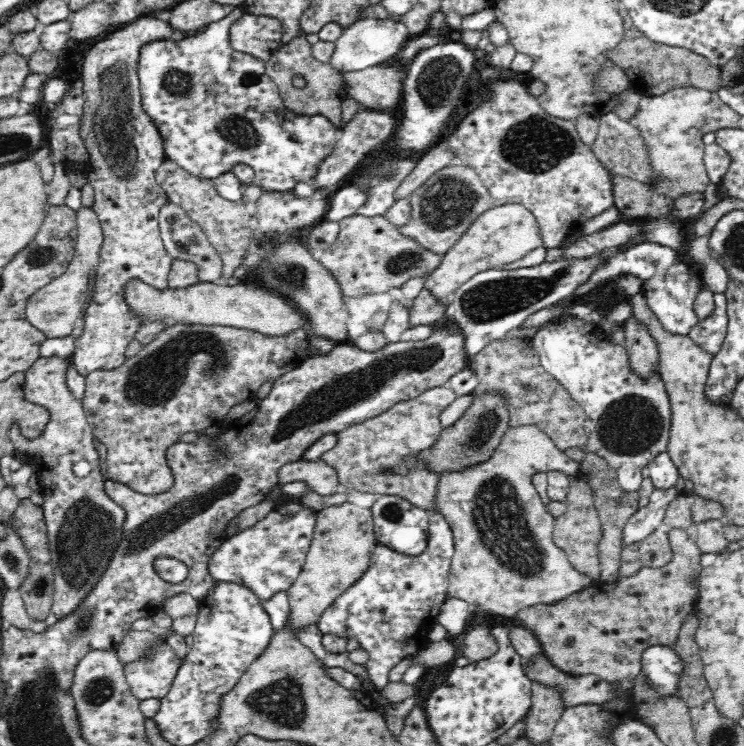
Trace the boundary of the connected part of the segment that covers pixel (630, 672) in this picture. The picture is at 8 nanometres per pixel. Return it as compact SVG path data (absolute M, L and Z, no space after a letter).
M677 528L668 532L673 557L666 566L656 569L644 569L632 576L620 577L616 582L605 583L600 580L584 587L578 592L566 595L554 603L534 603L519 610L511 621L518 627L530 629L542 645L543 654L560 670L572 675L595 674L605 681L632 681L641 671L642 656L647 646L656 643L673 645L683 618L694 612L699 596L699 577L703 567L700 556L703 552L694 537L686 529Z

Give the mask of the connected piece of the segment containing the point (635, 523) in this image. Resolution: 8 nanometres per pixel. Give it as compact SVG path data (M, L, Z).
M674 486L670 488L654 488L650 493L648 504L639 508L625 524L623 531L624 545L644 540L659 526L663 520L666 505L679 494Z

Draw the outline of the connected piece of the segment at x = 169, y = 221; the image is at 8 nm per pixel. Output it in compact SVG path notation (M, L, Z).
M168 202L168 205L160 210L159 229L168 254L173 259L185 260L196 266L195 278L197 278L198 283L214 283L222 276L223 260L220 258L220 254L208 240L201 226L196 224L183 208Z

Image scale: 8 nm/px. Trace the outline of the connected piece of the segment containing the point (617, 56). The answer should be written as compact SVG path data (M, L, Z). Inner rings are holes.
M624 6L620 7L624 19L625 36L617 48L608 50L612 63L622 68L632 81L633 90L641 95L658 96L678 88L694 88L716 92L722 83L722 71L698 52L686 47L654 42L646 37L633 21Z

